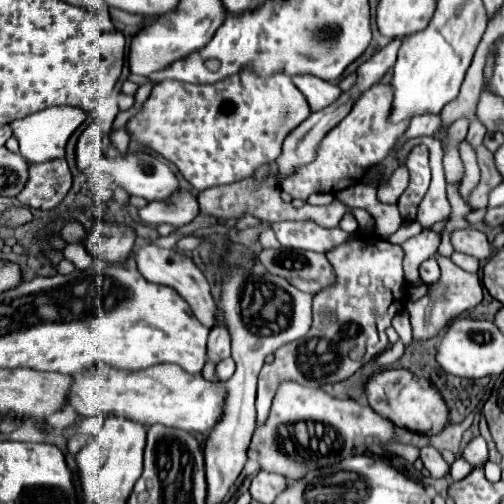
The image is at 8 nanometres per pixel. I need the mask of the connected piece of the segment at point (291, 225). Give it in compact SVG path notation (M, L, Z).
M282 220L270 224L278 242L286 248L300 248L312 252L328 252L338 244L344 244L348 234L340 228L322 228L314 222Z

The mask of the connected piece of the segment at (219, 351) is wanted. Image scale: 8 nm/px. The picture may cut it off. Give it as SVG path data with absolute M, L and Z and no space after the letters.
M216 306L214 310L214 326L212 326L212 332L208 336L208 360L206 360L206 366L202 370L204 378L206 380L216 380L214 376L214 368L220 360L228 358L230 356L230 332L228 332L228 326L224 322L224 312L220 306Z

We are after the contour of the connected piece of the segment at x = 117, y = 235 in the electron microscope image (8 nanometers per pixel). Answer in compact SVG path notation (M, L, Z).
M98 222L94 232L86 240L86 250L94 258L116 266L128 260L132 246L134 246L134 232L130 228L104 222Z

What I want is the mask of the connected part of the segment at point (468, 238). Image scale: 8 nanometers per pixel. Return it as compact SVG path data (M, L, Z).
M472 226L462 228L462 230L452 230L450 242L452 242L454 250L470 254L470 256L474 256L478 260L486 260L492 254L490 252L490 242L486 240L486 234L472 228Z

